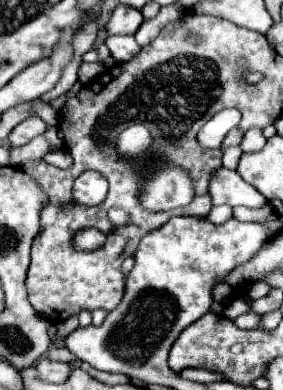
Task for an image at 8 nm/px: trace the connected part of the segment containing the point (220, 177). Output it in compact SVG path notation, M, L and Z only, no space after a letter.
M219 168L209 186L213 204L229 204L229 206L247 206L247 208L263 208L267 206L267 198L259 194L257 188L247 184L235 170Z

